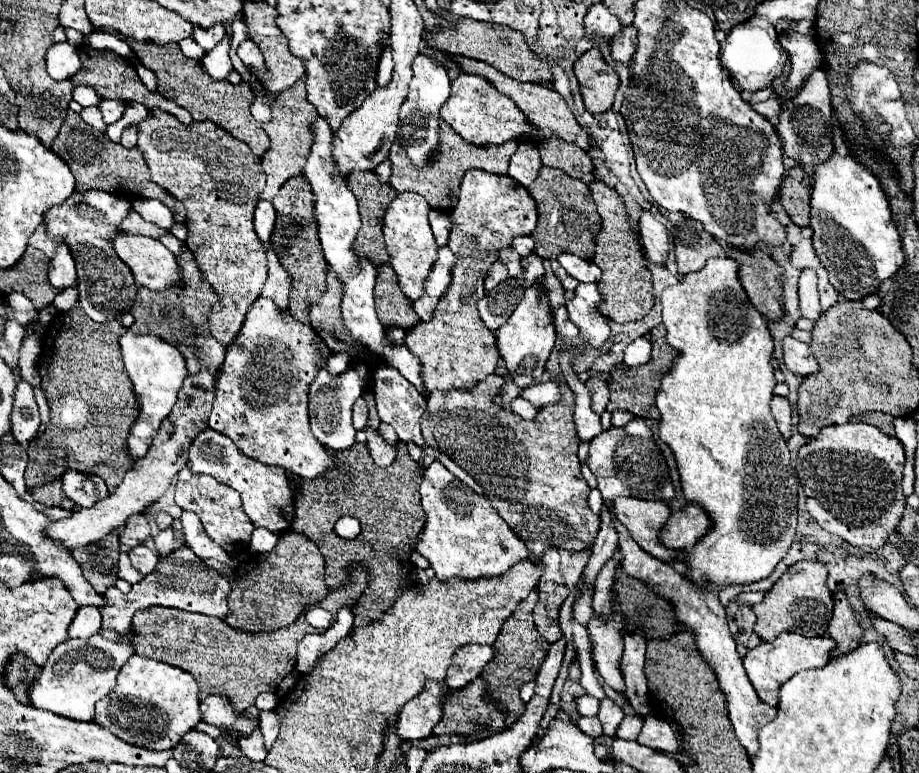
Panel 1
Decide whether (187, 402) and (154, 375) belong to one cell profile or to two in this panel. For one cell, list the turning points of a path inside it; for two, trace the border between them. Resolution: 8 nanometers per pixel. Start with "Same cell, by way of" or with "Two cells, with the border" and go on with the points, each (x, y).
Two cells, with the border (135, 460), (144, 457), (152, 446), (162, 421), (172, 412), (177, 401), (178, 391), (189, 374)

